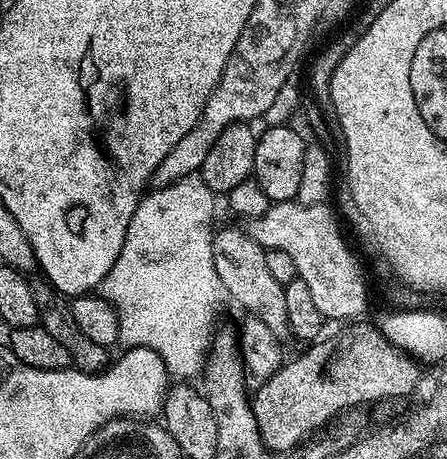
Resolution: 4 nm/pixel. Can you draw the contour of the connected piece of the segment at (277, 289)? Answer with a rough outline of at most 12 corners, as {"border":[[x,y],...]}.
{"border":[[243,229],[216,230],[214,268],[227,297],[289,333],[284,286]]}

